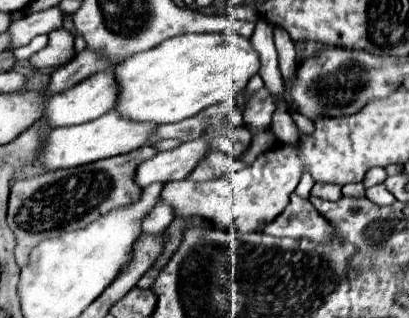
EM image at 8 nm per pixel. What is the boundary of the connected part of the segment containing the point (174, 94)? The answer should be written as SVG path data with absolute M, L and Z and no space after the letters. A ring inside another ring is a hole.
M226 31L226 33L186 33L178 37L170 37L162 41L162 45L148 49L146 53L136 53L134 57L128 57L122 65L114 67L118 73L118 85L120 85L120 101L116 111L122 113L126 119L134 121L154 121L158 125L162 123L178 123L182 119L194 117L202 109L216 105L228 97L236 97L250 77L254 77L260 71L260 59L254 51L250 39Z

